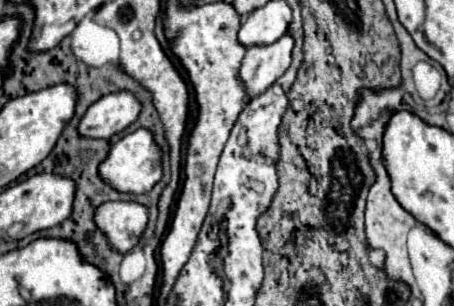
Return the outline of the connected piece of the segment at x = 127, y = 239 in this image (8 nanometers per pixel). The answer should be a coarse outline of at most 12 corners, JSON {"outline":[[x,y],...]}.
{"outline":[[133,201],[103,203],[93,221],[117,253],[131,251],[147,225]]}

